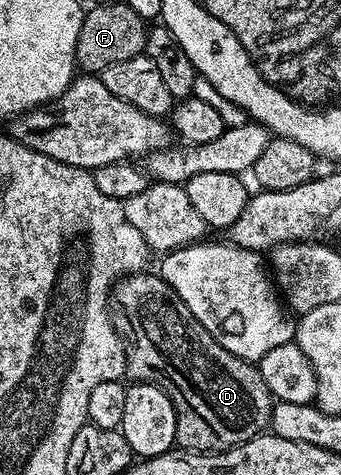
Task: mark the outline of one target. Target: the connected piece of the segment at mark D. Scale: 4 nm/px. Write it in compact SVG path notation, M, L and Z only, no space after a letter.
M143 271L132 273L122 280L114 282L110 294L110 312L126 346L126 371L129 380L134 383L160 387L166 392L172 407L176 411L176 445L179 450L192 453L222 453L225 449L234 449L238 445L243 445L245 441L251 441L253 437L258 436L269 426L272 398L264 379L260 375L257 364L240 359L236 355L232 355L232 351L220 347L220 343L216 343L214 336L199 323L196 315L192 315L192 311L188 311L188 307L184 307L180 295L176 295L176 291L172 291L170 284L161 275L154 274L153 277L150 271Z

